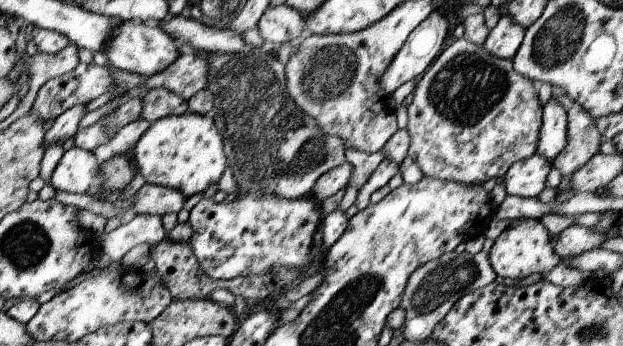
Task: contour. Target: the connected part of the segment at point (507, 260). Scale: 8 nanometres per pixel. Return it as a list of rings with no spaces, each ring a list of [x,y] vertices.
[[[524,218],[512,221],[510,227],[507,227],[495,239],[488,253],[490,265],[496,275],[502,280],[506,277],[521,280],[528,275],[534,275],[534,273],[541,273],[545,276],[552,271],[558,263],[561,263],[561,259],[554,251],[551,236],[548,233],[541,220]]]

